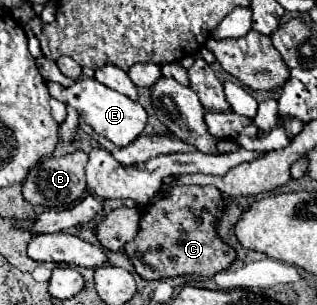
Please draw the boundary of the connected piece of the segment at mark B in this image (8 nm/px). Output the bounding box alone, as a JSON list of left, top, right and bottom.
[23,151,87,209]

